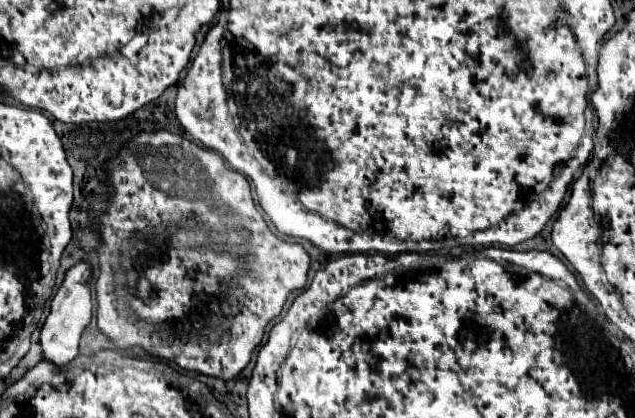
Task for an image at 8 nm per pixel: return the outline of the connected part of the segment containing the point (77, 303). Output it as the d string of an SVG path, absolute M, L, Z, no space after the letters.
M78 263L66 273L66 279L58 293L52 299L50 315L46 317L42 331L40 331L40 345L42 345L42 359L50 361L58 367L68 365L78 355L78 341L84 327L90 323L92 317L92 297L90 297L90 265Z

